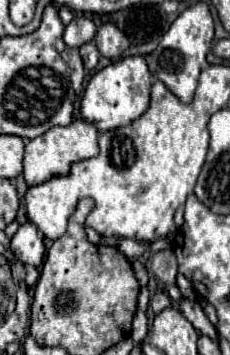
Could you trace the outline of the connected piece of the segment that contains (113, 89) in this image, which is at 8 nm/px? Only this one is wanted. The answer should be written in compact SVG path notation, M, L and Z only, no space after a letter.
M142 55L124 57L92 75L92 79L84 89L80 115L84 121L92 123L100 133L128 125L148 109L150 87L152 87L152 75L146 65L146 59Z

